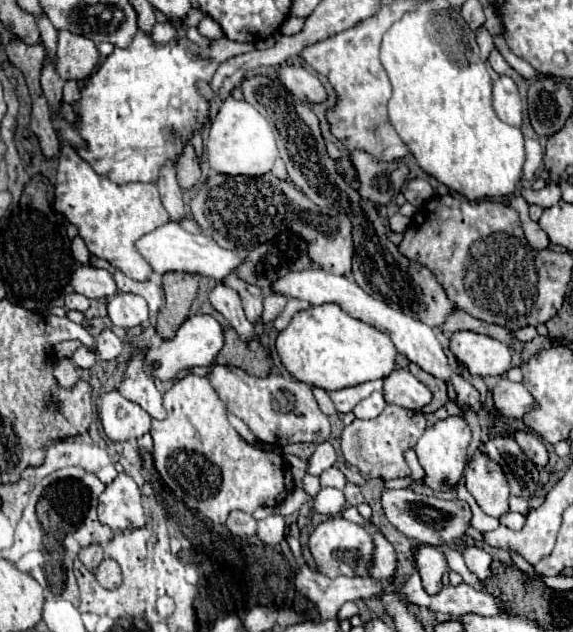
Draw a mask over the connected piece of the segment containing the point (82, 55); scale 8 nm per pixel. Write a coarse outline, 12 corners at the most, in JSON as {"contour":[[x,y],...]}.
{"contour":[[58,31],[56,71],[86,79],[100,55],[90,39]]}

